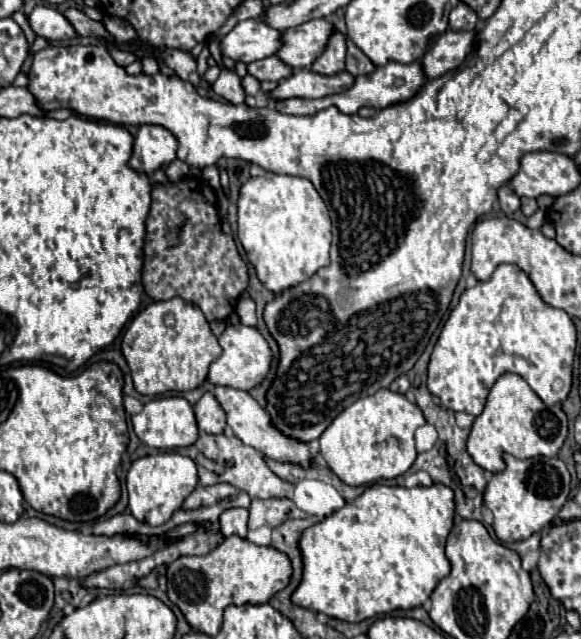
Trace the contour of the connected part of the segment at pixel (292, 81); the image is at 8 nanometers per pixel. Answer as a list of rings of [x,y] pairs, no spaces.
[[[296,70],[290,78],[282,80],[276,90],[268,96],[272,100],[280,98],[324,98],[332,94],[346,92],[354,84],[354,76],[350,72],[340,72],[334,76],[322,76],[310,70]]]

